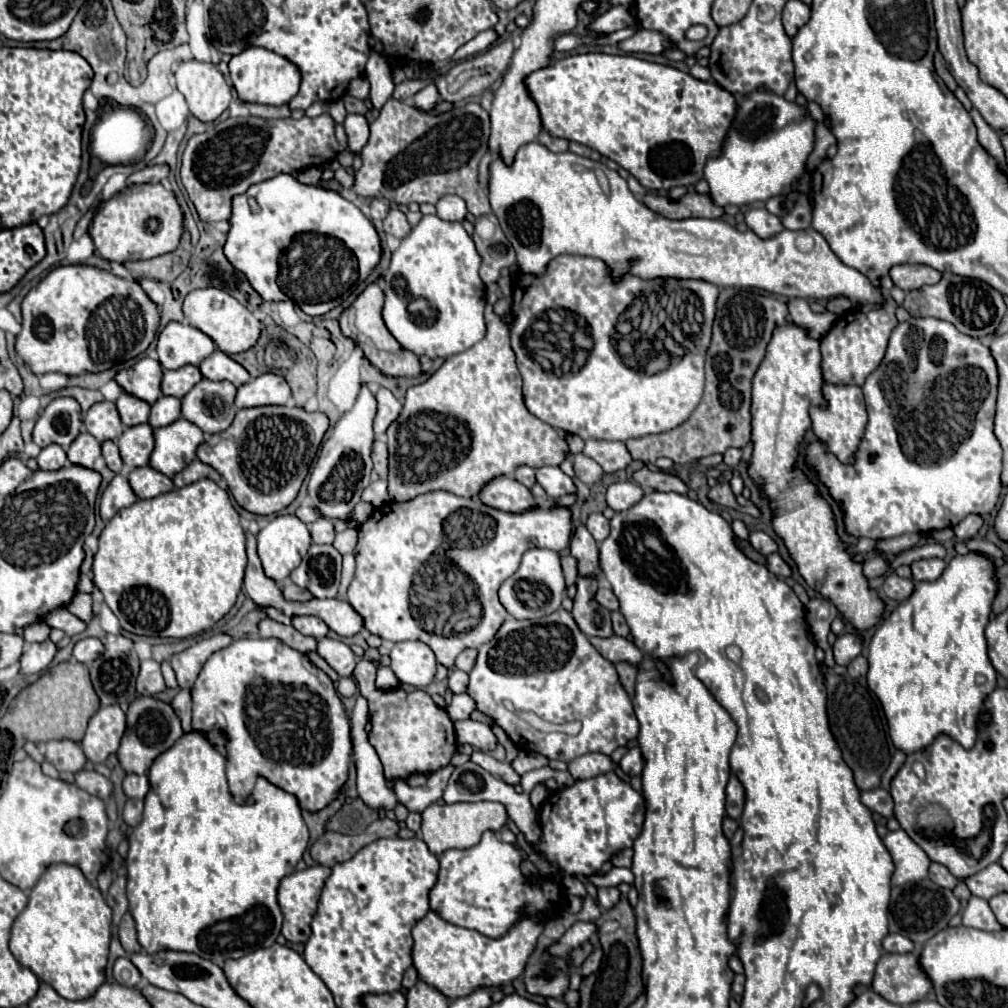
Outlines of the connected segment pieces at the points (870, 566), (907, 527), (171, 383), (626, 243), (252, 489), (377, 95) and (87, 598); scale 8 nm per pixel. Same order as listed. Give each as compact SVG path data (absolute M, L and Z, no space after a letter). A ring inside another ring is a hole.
M875 556L865 560L865 576L867 578L875 578L875 576L883 576L889 570L889 560L885 556Z
M937 318L899 322L891 332L887 354L881 366L867 378L863 394L869 424L853 466L841 464L823 442L813 442L807 448L807 462L829 488L829 494L841 504L849 534L883 540L905 532L929 532L953 526L953 516L957 524L969 514L987 516L995 508L1001 494L1001 446L993 434L997 366L983 342L961 334L953 324ZM931 380L933 394L925 396Z
M183 366L177 370L165 370L161 390L165 396L183 398L199 380L203 380L203 374L197 366Z
M529 142L525 146L521 146L513 158L511 164L505 164L499 156L493 158L491 166L489 166L489 200L491 200L491 208L501 224L501 230L505 232L505 236L509 238L509 242L513 244L515 252L517 252L517 264L523 272L527 274L535 274L535 276L541 276L545 272L545 266L551 258L555 258L557 254L581 254L581 256L593 256L593 258L601 258L605 260L605 264L611 268L613 276L619 278L627 272L639 276L639 278L697 278L697 280L707 280L715 286L739 286L739 288L761 288L761 290L767 290L767 292L773 292L773 294L781 294L785 298L835 298L835 296L845 296L849 298L851 302L855 304L885 304L885 296L883 296L883 290L879 286L875 286L865 274L861 274L859 270L851 268L851 266L845 266L829 248L827 240L823 240L823 236L819 232L815 232L814 229L806 229L803 231L783 230L781 234L769 238L769 240L761 240L755 232L747 230L747 232L739 232L737 228L733 228L731 224L727 224L725 220L709 220L709 218L687 218L687 220L669 220L661 214L655 214L653 210L649 210L643 202L639 202L631 190L627 188L627 182L615 172L615 170L609 170L605 164L601 162L593 162L589 158L583 158L583 156L577 156L573 152L549 152L545 146L541 146L539 142ZM601 168L603 174L607 176L607 186L609 190L605 192L601 188L601 184L597 182L597 174L595 170Z
M299 406L245 408L237 412L229 430L209 436L199 446L197 458L213 466L227 480L241 508L251 514L277 514L295 500L327 428L329 418L323 412L307 412Z
M371 52L367 68L365 68L365 76L371 82L371 92L369 92L369 100L373 104L375 110L379 110L393 94L393 80L391 80L391 70L389 70L389 60L385 54L381 52Z
M79 592L79 594L75 594L75 598L71 600L71 604L69 604L67 608L69 608L69 612L73 612L75 616L79 616L81 620L89 622L89 620L93 618L93 616L91 616L91 604L93 604L93 596Z

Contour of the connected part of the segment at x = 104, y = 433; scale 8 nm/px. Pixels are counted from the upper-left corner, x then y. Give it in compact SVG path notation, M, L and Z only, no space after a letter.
M97 402L93 404L87 414L83 416L83 422L85 422L85 428L99 440L99 442L105 442L105 440L117 440L123 430L125 430L125 424L121 422L119 414L117 414L117 408L115 408L115 402Z

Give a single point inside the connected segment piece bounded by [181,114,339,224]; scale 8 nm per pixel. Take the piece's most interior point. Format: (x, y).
(230, 156)

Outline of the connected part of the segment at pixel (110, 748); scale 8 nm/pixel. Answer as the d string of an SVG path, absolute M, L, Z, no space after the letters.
M117 704L99 708L89 720L89 728L81 740L81 748L91 762L105 762L107 756L119 748L123 732L125 712Z

